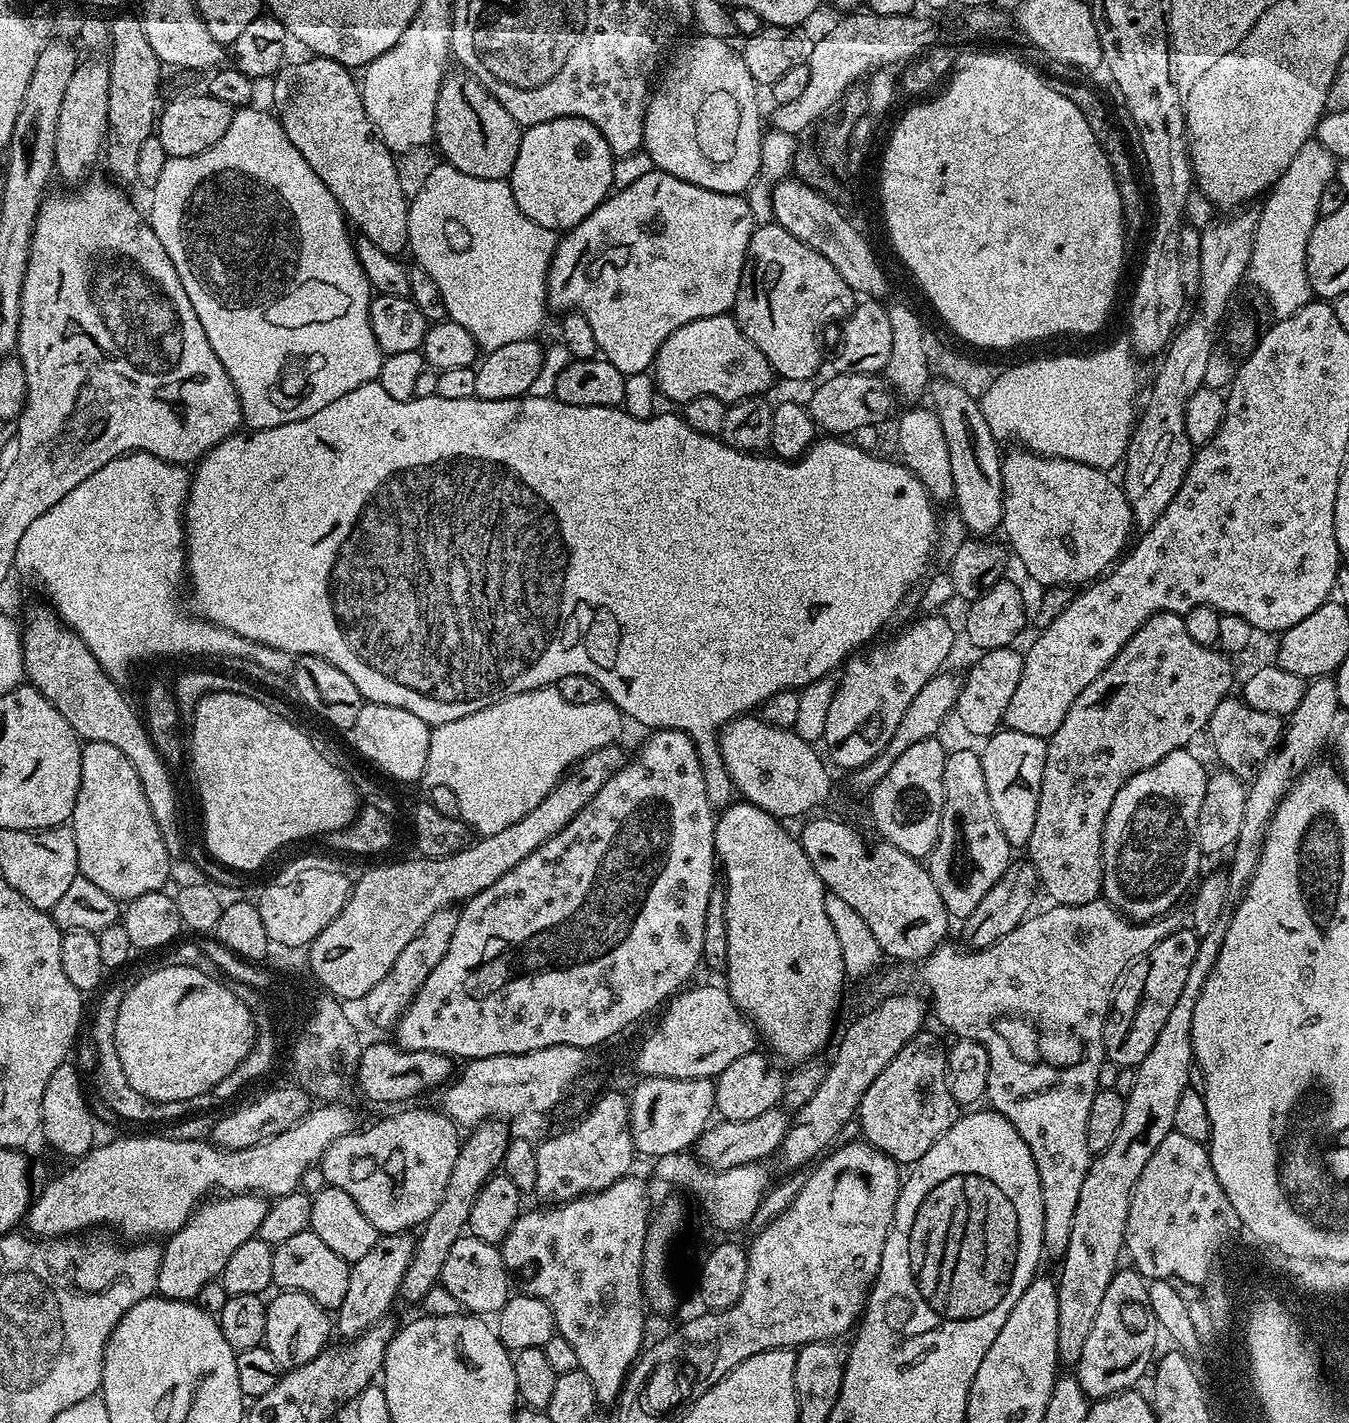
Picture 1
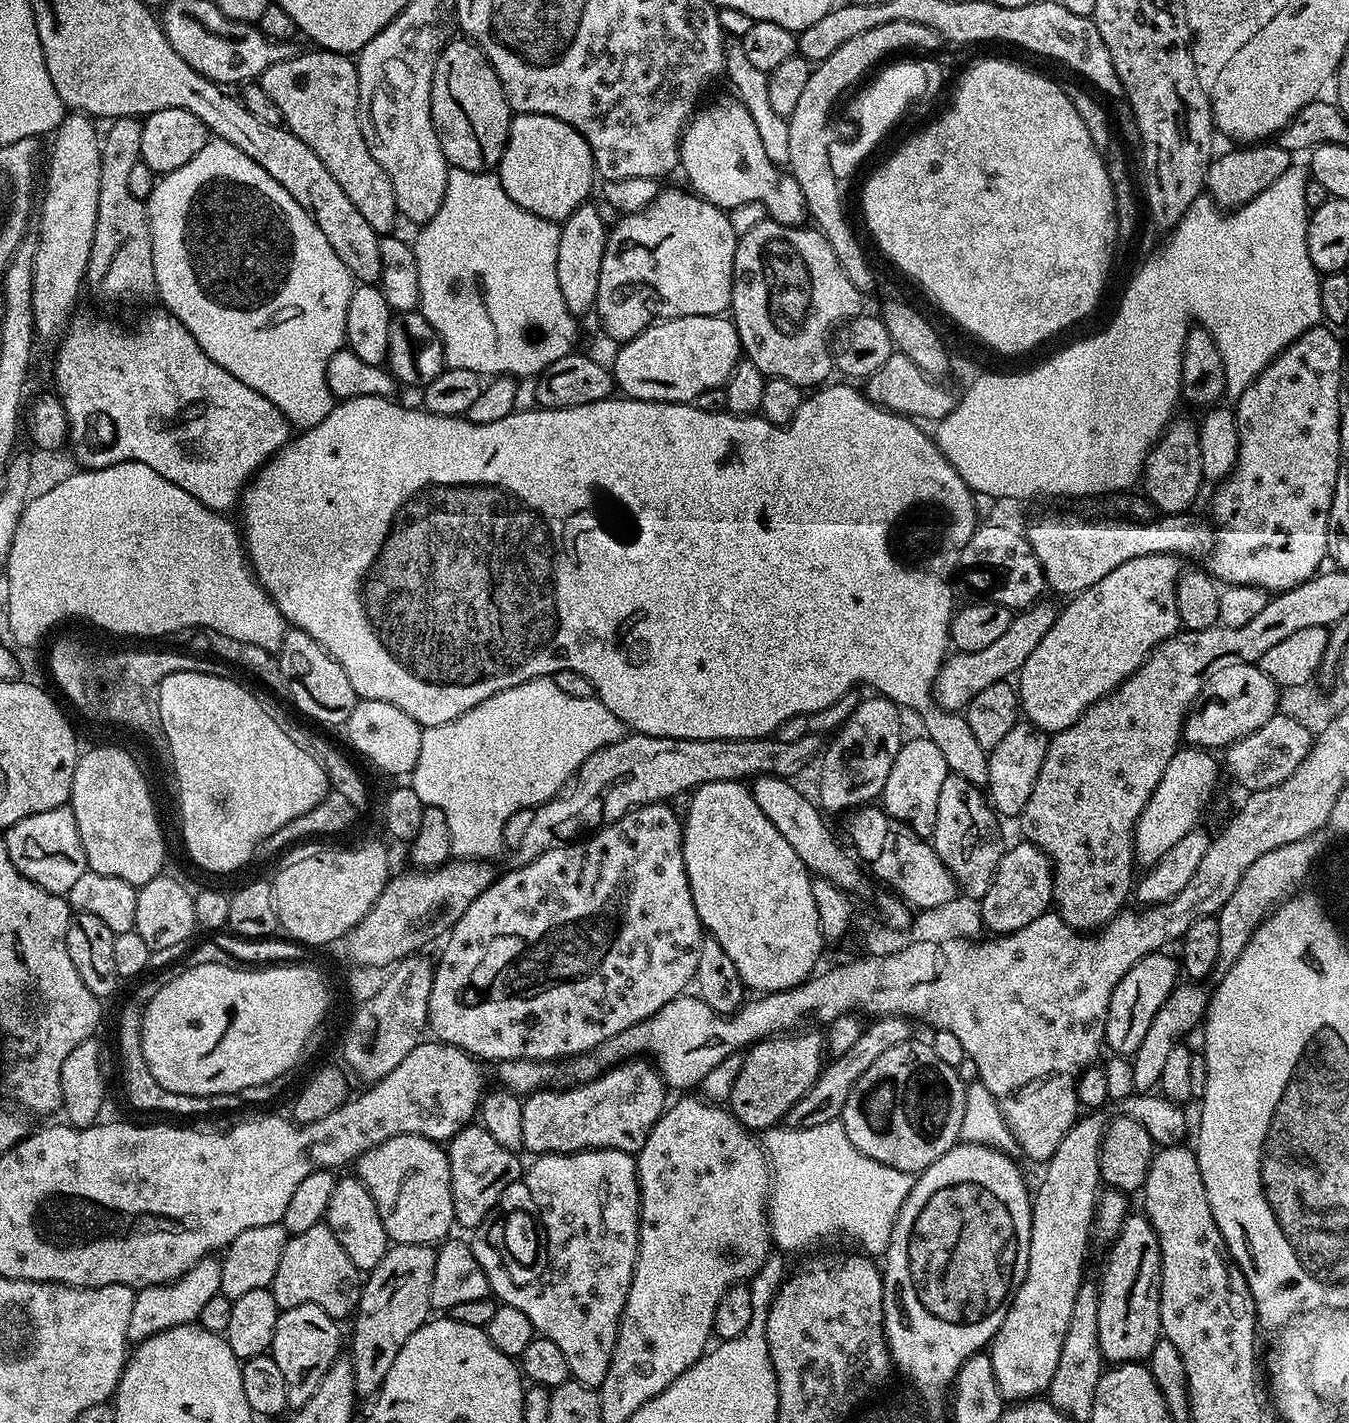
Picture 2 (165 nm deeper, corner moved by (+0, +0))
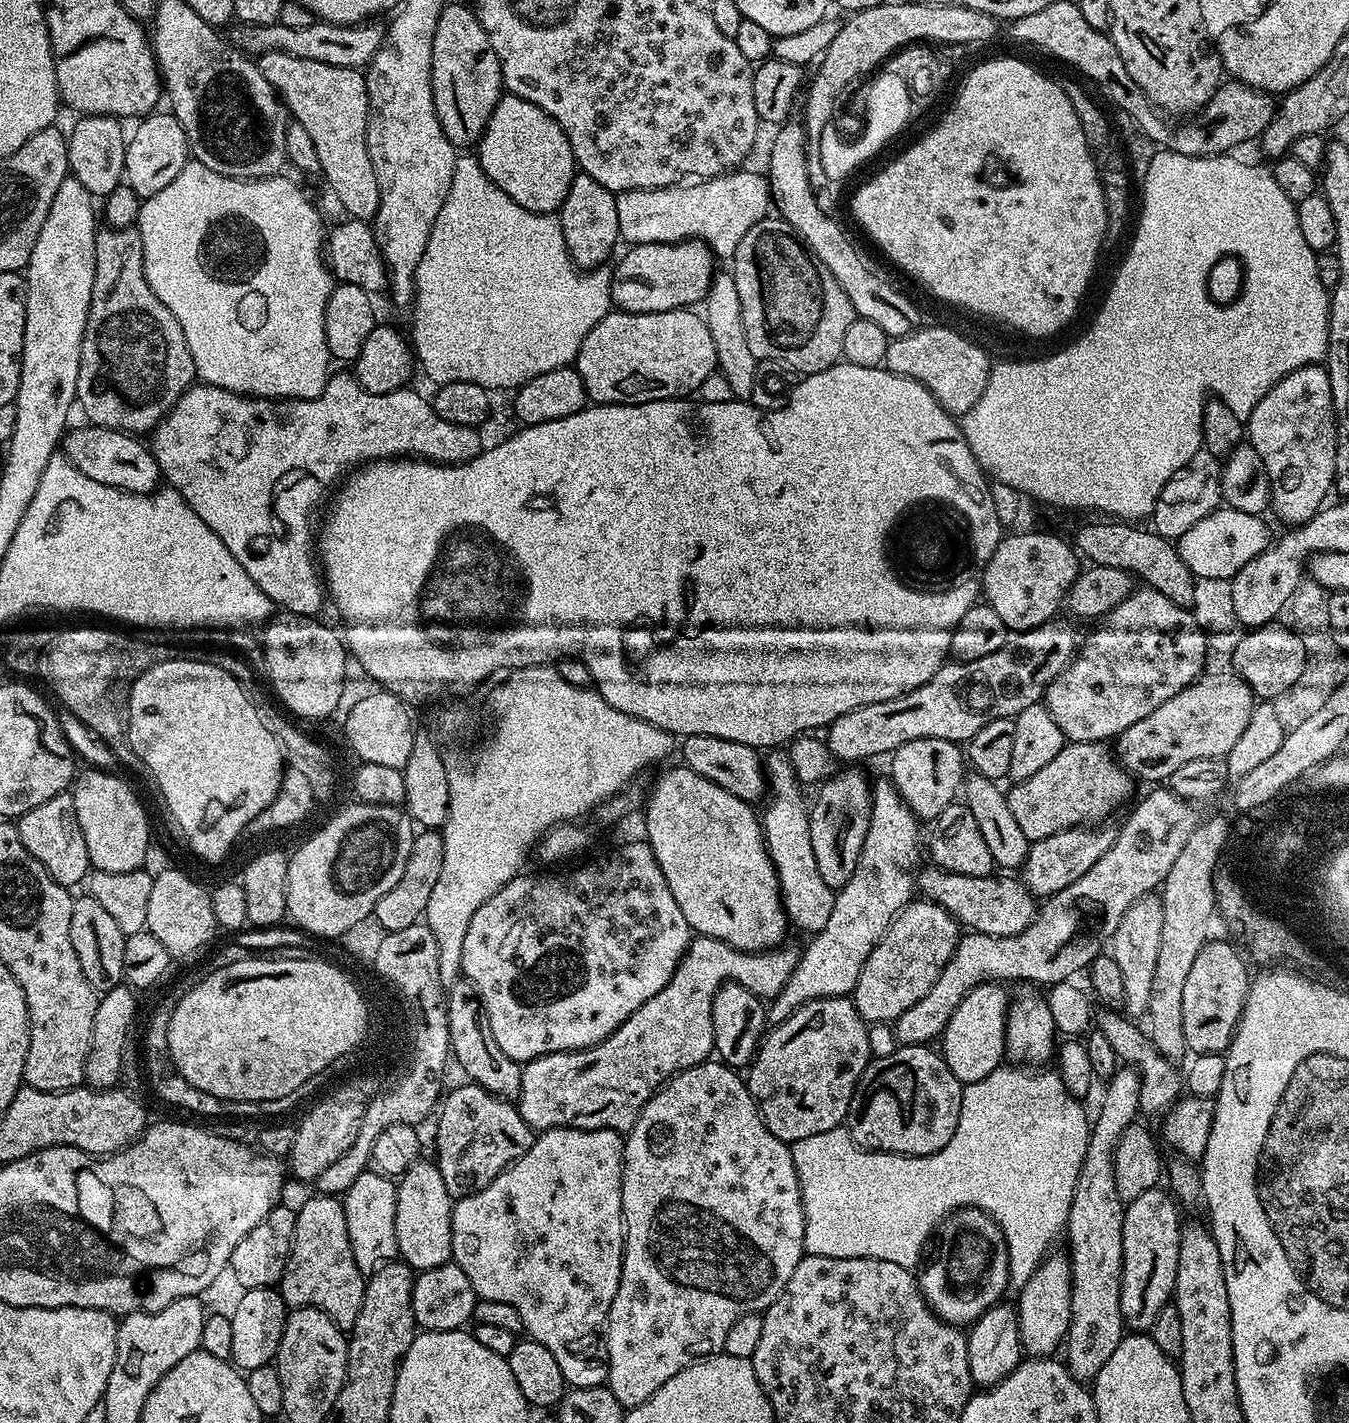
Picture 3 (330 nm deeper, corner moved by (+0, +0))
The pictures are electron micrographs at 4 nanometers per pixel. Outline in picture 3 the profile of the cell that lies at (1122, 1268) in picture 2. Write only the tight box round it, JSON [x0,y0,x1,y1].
[1120,1186,1182,1333]

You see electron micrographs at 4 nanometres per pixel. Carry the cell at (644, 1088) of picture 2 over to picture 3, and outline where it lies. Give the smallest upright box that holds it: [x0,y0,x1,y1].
[518,935,798,1134]

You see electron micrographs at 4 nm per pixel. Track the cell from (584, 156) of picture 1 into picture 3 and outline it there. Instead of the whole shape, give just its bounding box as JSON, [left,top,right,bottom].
[478,94,578,214]

